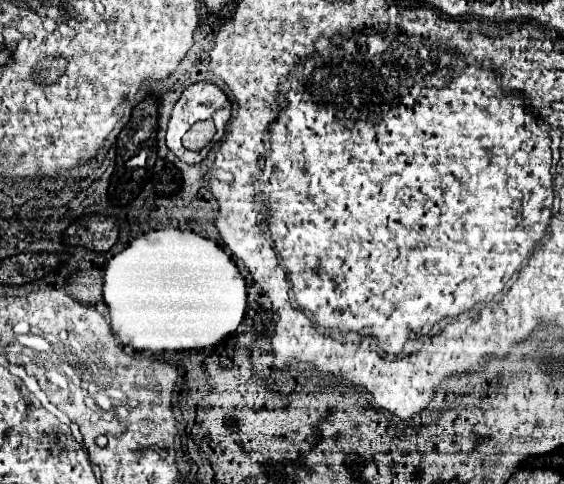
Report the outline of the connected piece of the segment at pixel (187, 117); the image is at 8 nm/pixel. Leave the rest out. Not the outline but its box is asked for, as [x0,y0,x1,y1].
[166,81,232,165]

